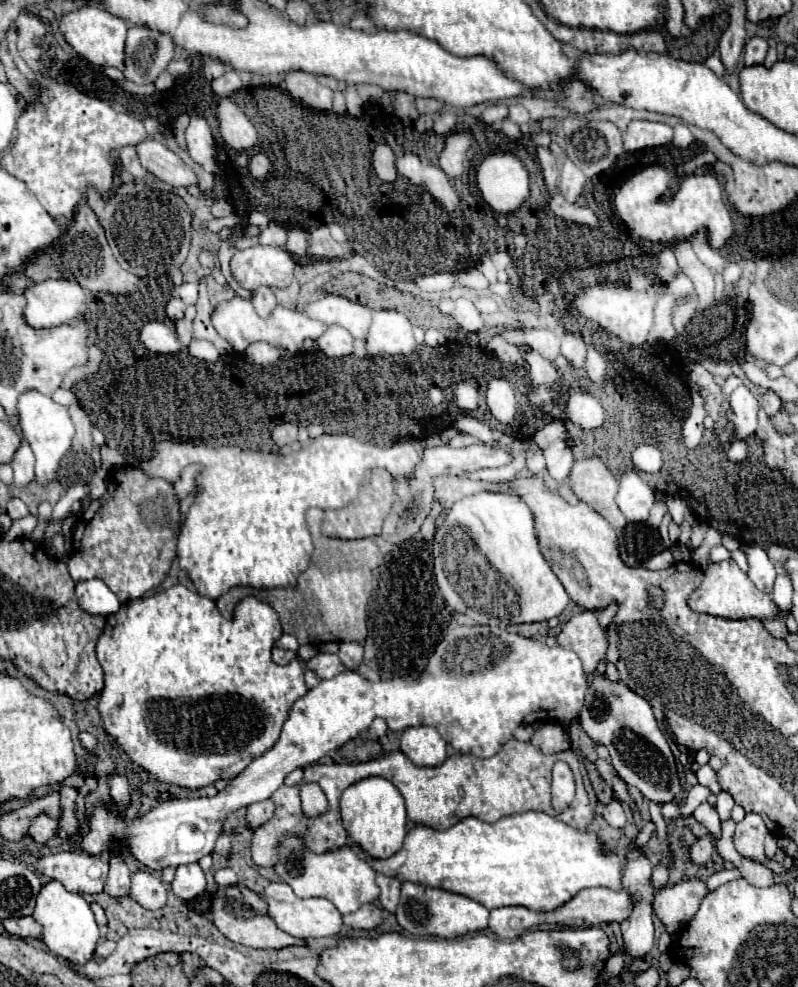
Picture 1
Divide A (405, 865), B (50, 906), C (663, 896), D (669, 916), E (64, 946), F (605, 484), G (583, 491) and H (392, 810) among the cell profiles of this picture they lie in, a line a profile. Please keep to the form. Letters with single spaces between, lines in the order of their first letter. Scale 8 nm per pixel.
A
B E
C D
F G
H

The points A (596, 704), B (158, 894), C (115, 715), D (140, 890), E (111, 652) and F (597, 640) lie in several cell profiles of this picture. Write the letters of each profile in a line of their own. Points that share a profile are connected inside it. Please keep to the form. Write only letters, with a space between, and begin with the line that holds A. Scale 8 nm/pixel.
A
B D
C E
F

